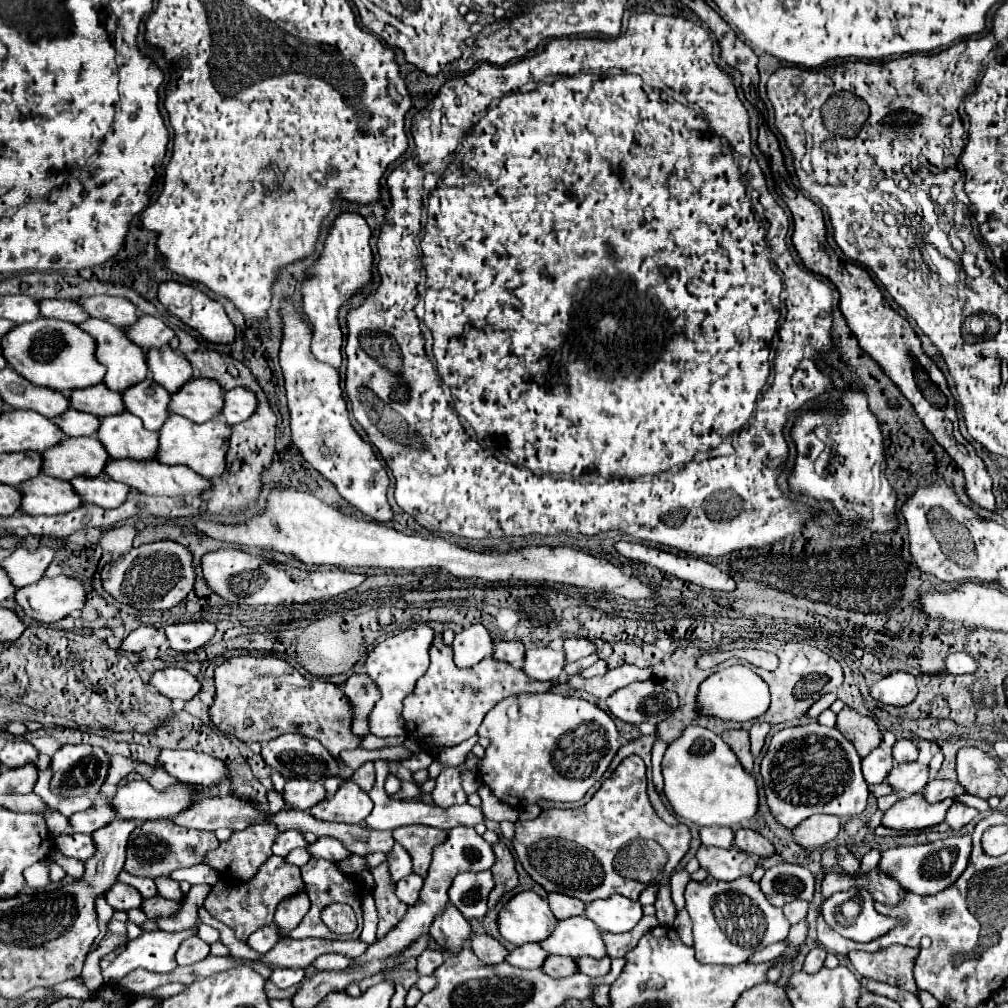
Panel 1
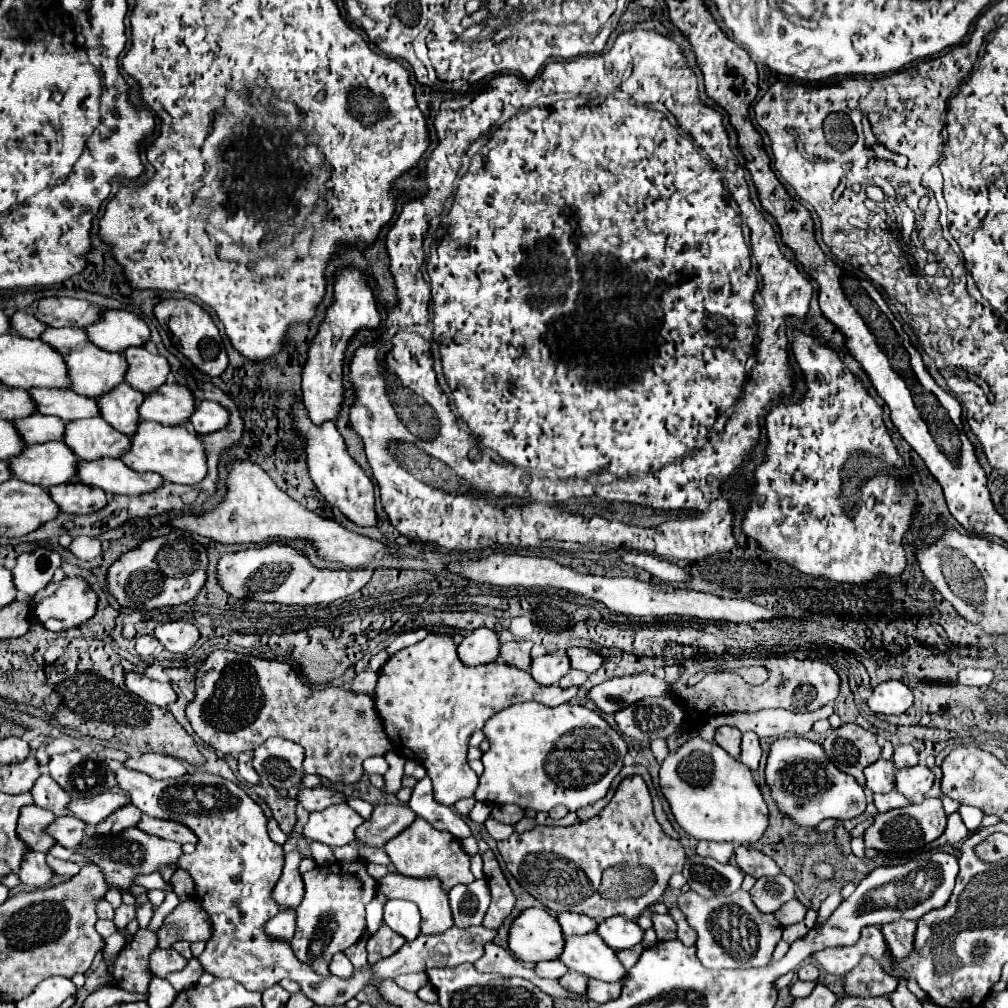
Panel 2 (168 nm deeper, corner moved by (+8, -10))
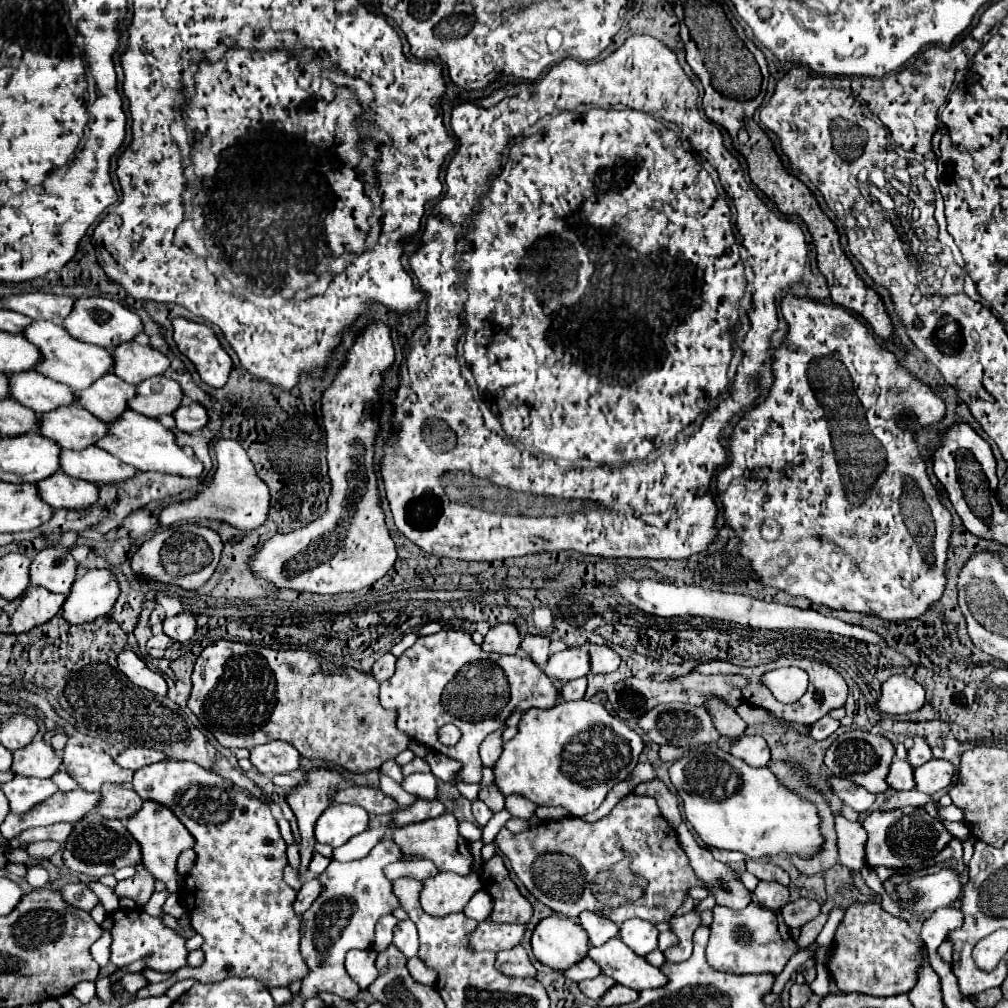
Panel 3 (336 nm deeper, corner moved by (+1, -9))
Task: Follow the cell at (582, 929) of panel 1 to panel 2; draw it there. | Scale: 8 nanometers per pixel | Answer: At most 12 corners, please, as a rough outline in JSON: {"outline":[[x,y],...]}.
{"outline":[[595,932],[565,938],[569,970],[621,982],[627,970]]}

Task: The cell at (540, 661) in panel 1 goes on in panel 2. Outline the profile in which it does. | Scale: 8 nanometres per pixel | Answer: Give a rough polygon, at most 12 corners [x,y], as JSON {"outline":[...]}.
{"outline":[[567,654],[533,658],[529,672],[541,686],[557,684],[571,668]]}

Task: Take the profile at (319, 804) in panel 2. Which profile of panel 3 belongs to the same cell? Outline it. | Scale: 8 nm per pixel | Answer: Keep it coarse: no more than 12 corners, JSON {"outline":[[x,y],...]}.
{"outline":[[378,787],[338,789],[332,801],[360,805],[372,815],[390,815],[394,799]]}

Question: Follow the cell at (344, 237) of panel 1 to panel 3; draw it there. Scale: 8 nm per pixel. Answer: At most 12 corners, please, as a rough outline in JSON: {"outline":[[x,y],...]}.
{"outline":[[372,323],[322,397],[324,515],[250,561],[278,589],[384,577],[374,439],[390,329]]}

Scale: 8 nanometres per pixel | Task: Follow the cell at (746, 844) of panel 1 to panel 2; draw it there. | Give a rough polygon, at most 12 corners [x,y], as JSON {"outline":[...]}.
{"outline":[[749,846],[735,848],[735,862],[753,878],[781,872],[769,856]]}

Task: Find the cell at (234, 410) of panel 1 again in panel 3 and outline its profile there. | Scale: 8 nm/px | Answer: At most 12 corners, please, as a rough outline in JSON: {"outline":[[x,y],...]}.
{"outline":[[182,403],[172,413],[176,427],[196,433],[208,423],[200,403]]}

